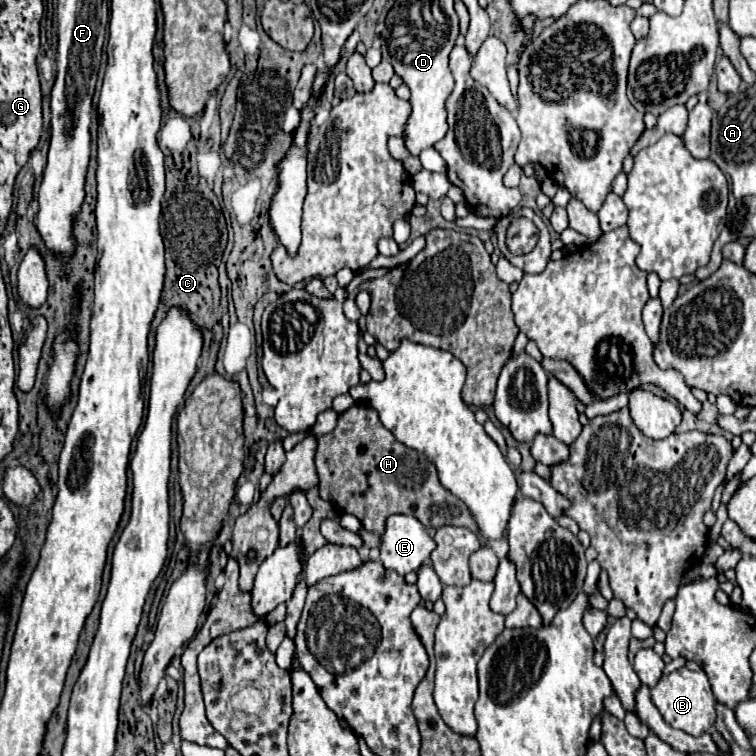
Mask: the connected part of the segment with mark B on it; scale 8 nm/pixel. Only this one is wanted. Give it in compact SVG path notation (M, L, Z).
M680 668L668 676L662 676L660 682L652 688L652 702L660 710L662 718L678 730L684 730L690 736L700 736L714 726L716 720L716 698L712 694L712 686L708 676L700 672L692 672L688 668Z

